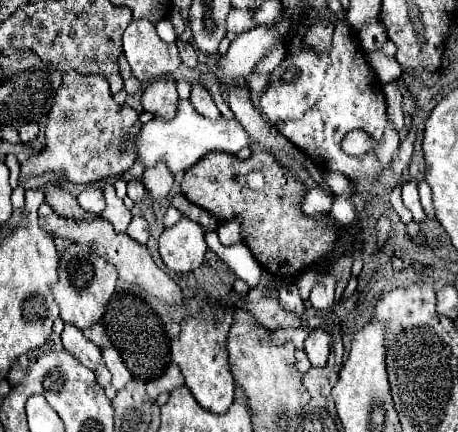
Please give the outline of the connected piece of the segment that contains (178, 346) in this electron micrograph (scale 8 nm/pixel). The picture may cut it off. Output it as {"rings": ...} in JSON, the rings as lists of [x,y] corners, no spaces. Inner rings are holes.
{"rings":[[[226,312],[226,316],[218,322],[204,322],[196,318],[186,318],[182,322],[182,330],[178,338],[170,342],[170,354],[172,362],[178,364],[180,372],[186,378],[186,386],[190,388],[192,396],[196,402],[216,414],[222,414],[228,410],[232,404],[234,396],[234,378],[230,374],[230,364],[228,364],[228,348],[226,348],[226,338],[232,326],[232,314]]]}

